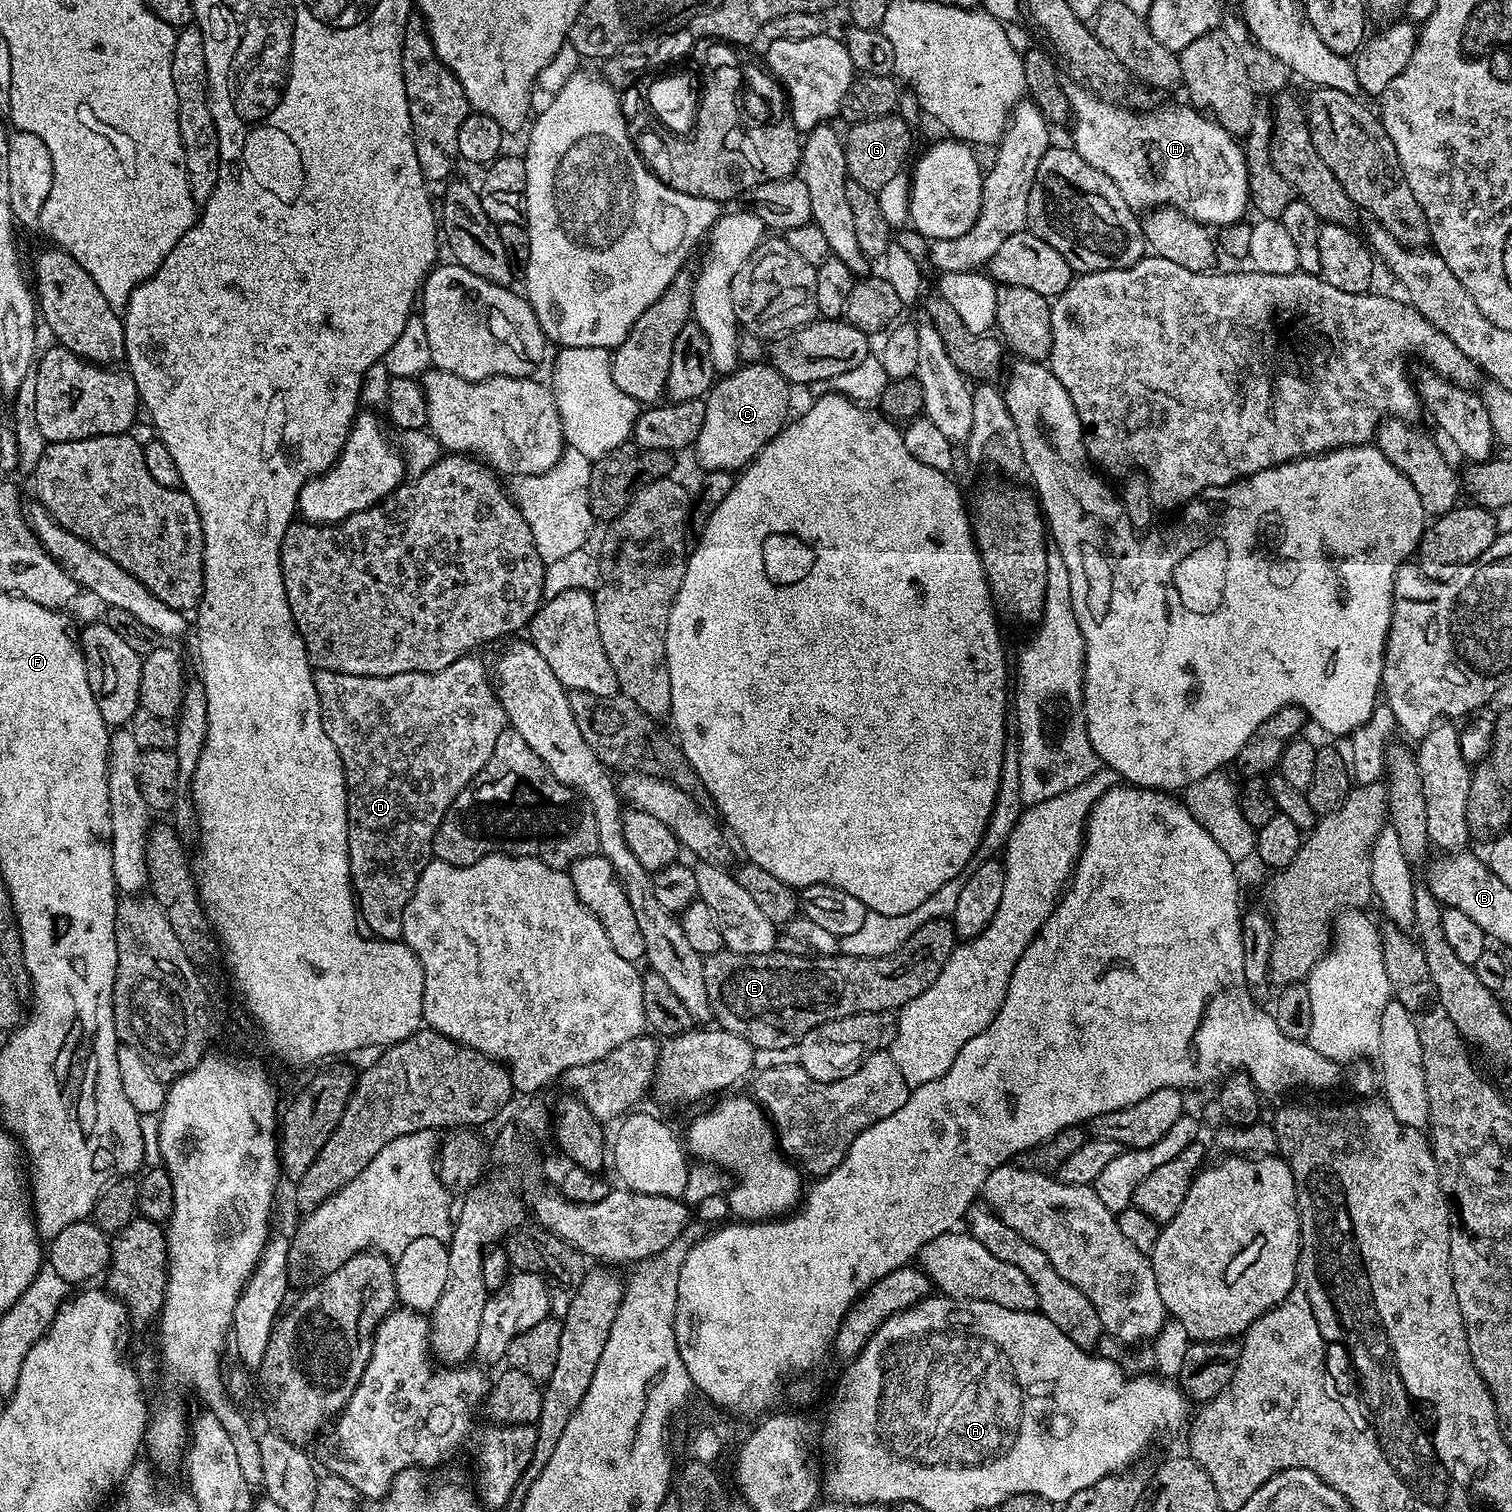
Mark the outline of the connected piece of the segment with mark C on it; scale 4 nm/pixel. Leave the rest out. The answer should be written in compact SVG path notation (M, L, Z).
M771 363L744 364L737 367L736 371L721 375L708 389L704 400L706 418L702 421L702 430L698 433L694 445L696 460L701 464L703 471L739 473L751 464L753 458L765 448L776 435L789 423L788 416L788 391L790 385L787 380L778 374L778 370Z

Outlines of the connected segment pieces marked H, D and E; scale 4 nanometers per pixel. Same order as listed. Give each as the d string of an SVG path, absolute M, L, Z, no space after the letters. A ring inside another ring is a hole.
M1076 82L1069 83L1066 88L1072 128L1071 147L1086 162L1090 162L1094 170L1102 170L1102 174L1106 174L1106 178L1118 186L1122 198L1126 198L1131 208L1151 210L1157 206L1167 206L1205 226L1233 224L1245 219L1244 211L1249 211L1250 201L1248 163L1244 150L1241 141L1231 136L1211 115L1192 106L1183 108L1180 104L1164 104L1149 112L1131 112L1128 108L1119 108L1116 104L1099 100L1084 88L1087 87Z
M476 654L461 656L450 666L437 672L411 672L410 674L394 674L393 676L351 676L350 674L320 670L313 675L312 681L318 690L322 726L342 758L344 777L348 787L348 861L350 862L354 895L358 901L359 919L362 921L363 927L373 937L382 940L400 940L402 937L402 914L418 886L418 878L422 874L422 870L426 870L426 866L433 859L432 839L434 834L456 795L467 784L472 783L474 777L484 769L486 762L490 762L490 754L494 754L494 742L498 742L498 734L502 734L506 727L504 707L500 704L497 689L495 687L492 689L488 685L488 672Z
M947 919L926 922L919 926L896 952L884 957L852 957L843 954L820 956L815 964L811 955L791 956L785 952L766 954L738 954L721 950L704 957L706 994L710 994L710 1006L715 1023L721 1029L740 1035L755 1049L782 1050L797 1047L807 1032L822 1022L846 1018L863 1012L895 1013L909 1004L922 990L934 982L946 966L950 954L956 949L958 937Z

